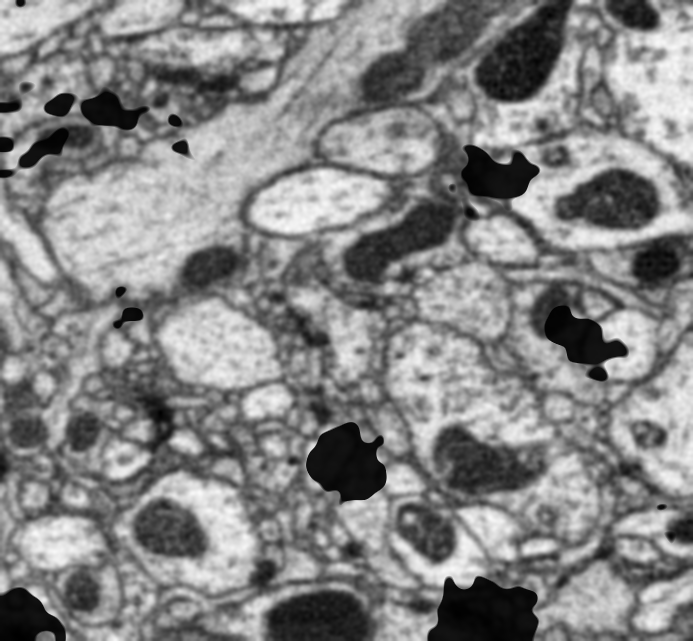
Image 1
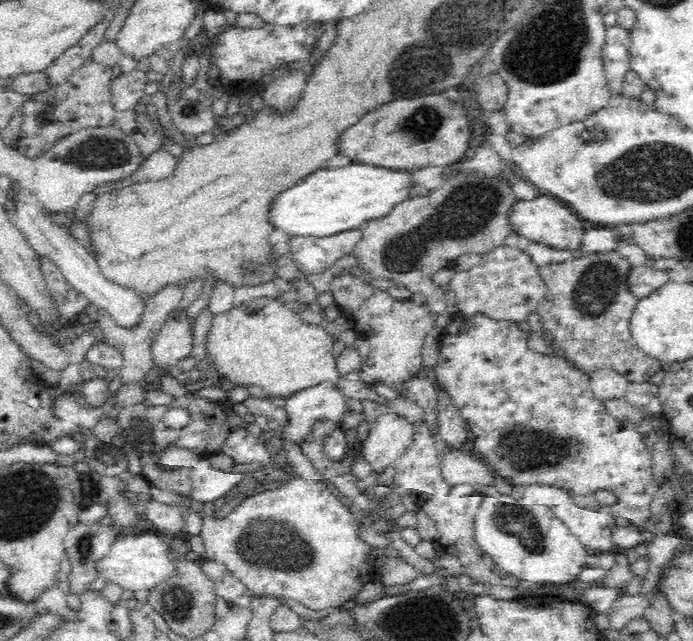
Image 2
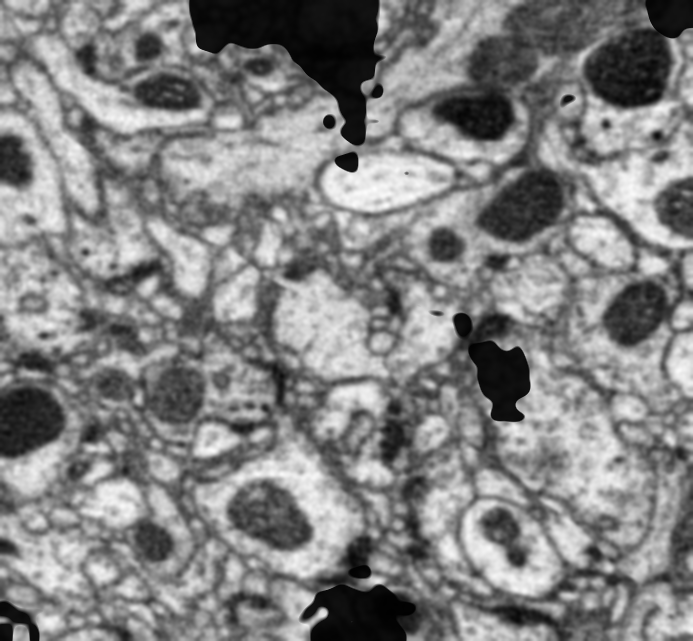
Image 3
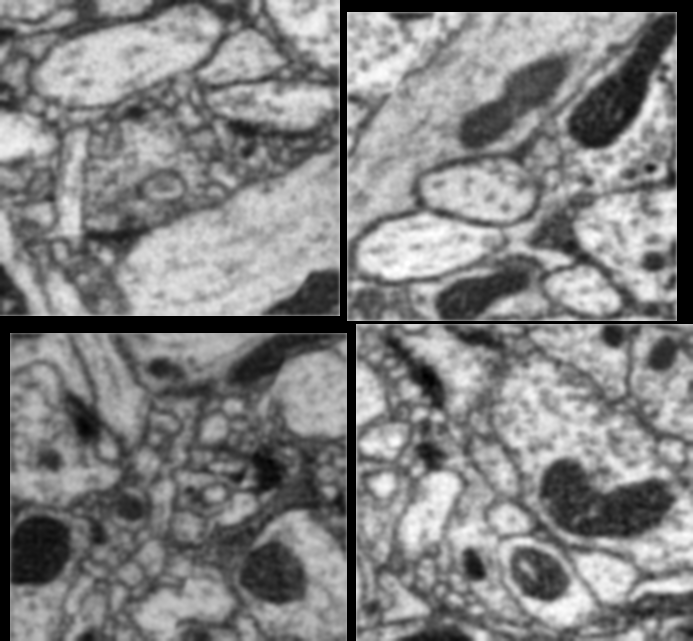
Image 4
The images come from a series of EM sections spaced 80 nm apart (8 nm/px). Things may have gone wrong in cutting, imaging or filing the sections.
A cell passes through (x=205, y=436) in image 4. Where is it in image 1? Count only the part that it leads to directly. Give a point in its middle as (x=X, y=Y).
(x=117, y=350)

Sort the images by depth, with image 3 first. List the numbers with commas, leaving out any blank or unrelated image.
3, 2, 1, 4

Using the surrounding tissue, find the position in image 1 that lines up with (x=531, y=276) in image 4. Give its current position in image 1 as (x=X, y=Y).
(x=443, y=227)

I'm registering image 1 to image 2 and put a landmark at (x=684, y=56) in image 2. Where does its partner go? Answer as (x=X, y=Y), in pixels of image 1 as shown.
(x=656, y=83)

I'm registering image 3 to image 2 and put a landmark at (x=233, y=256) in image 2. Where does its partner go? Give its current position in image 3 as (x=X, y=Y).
(x=283, y=217)

